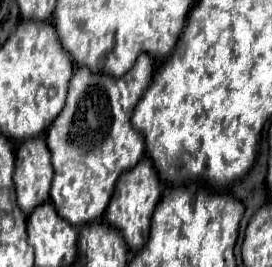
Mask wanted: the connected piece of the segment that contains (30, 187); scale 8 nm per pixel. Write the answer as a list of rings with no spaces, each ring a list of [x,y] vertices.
[[[44,136],[38,140],[26,140],[16,150],[16,200],[22,212],[30,214],[38,204],[50,200],[50,184],[52,184],[52,164],[50,150],[46,148]]]

